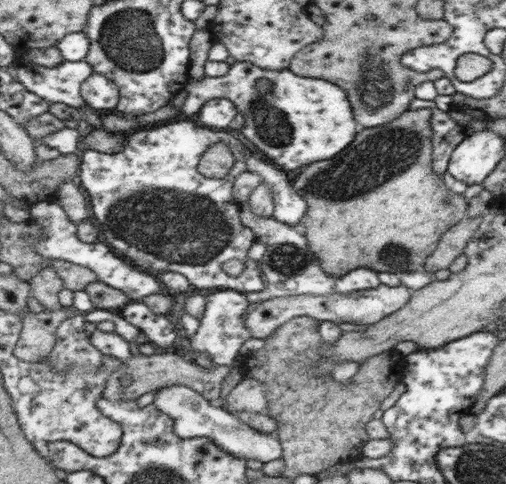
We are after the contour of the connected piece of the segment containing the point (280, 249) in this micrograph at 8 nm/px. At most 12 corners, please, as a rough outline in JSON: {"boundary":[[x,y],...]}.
{"boundary":[[249,212],[241,222],[266,244],[261,303],[283,296],[350,294],[381,282],[370,268],[327,276],[305,235]]}

